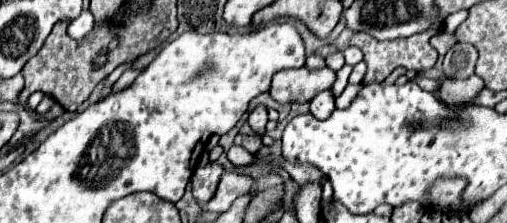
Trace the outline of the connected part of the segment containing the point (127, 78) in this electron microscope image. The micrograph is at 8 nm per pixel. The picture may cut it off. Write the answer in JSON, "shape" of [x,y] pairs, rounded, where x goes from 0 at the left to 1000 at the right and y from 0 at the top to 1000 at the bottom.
{"shape":[[[260,300],[249,314],[223,381],[219,417],[239,408],[254,390],[254,381],[258,381],[258,372],[262,372],[262,363],[270,350],[274,327],[274,314],[262,309]]]}

